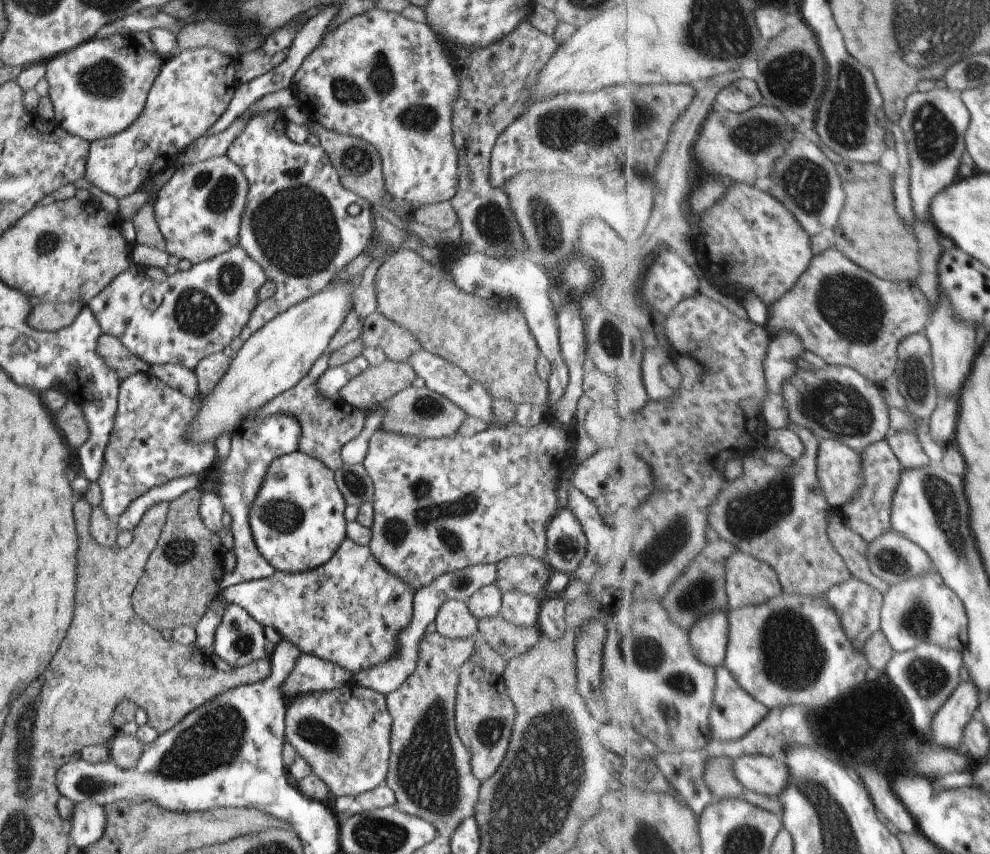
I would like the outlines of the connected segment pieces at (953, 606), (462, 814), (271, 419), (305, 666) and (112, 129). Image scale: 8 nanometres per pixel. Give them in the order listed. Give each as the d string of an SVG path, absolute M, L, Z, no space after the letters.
M937 569L922 577L891 585L884 596L879 630L888 636L895 653L902 653L922 643L964 651L969 642L969 619L963 599L947 586Z
M435 632L422 637L422 641L418 644L418 661L415 665L415 670L406 678L405 682L402 682L395 690L388 692L384 697L386 698L386 705L388 713L390 714L391 726L390 726L390 753L388 760L387 772L384 781L387 786L393 791L394 804L397 810L409 815L410 817L417 817L421 820L431 823L437 830L436 834L450 834L458 826L459 823L466 818L474 816L474 806L478 801L478 790L480 787L480 781L473 776L470 770L470 752L468 748L460 741L460 738L456 733L456 726L454 723L454 696L456 688L459 682L459 673L461 665L467 661L470 654L473 653L473 639L471 637L465 637L462 639L450 639Z
M290 414L251 417L232 430L227 458L221 463L218 460L214 462L212 469L214 472L217 471L219 482L213 493L221 501L223 510L231 516L229 526L233 538L231 550L235 557L234 569L231 572L225 572L220 580L221 590L239 583L261 580L274 573L274 568L259 554L253 542L248 525L248 510L271 459L295 450L301 433L297 419Z
M301 654L282 684L284 700L315 691L339 688L351 681L352 672L333 661Z
M113 33L103 38L93 37L74 49L62 52L45 62L44 78L48 82L48 99L52 104L53 121L69 134L86 141L107 138L125 130L144 107L151 83L163 63L157 53L151 54L133 36Z

